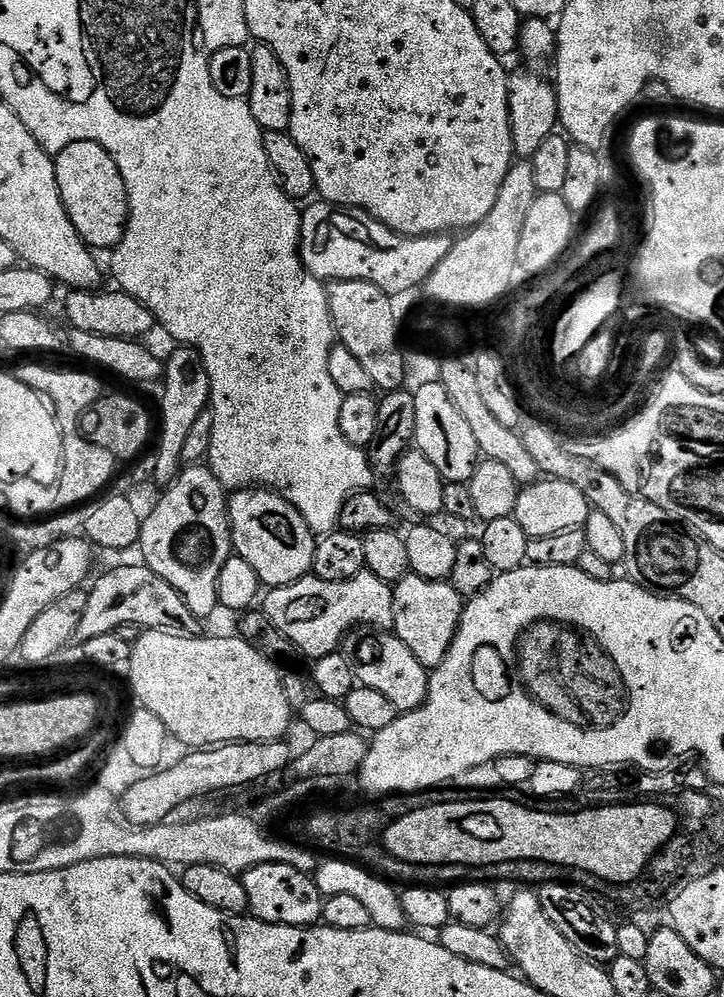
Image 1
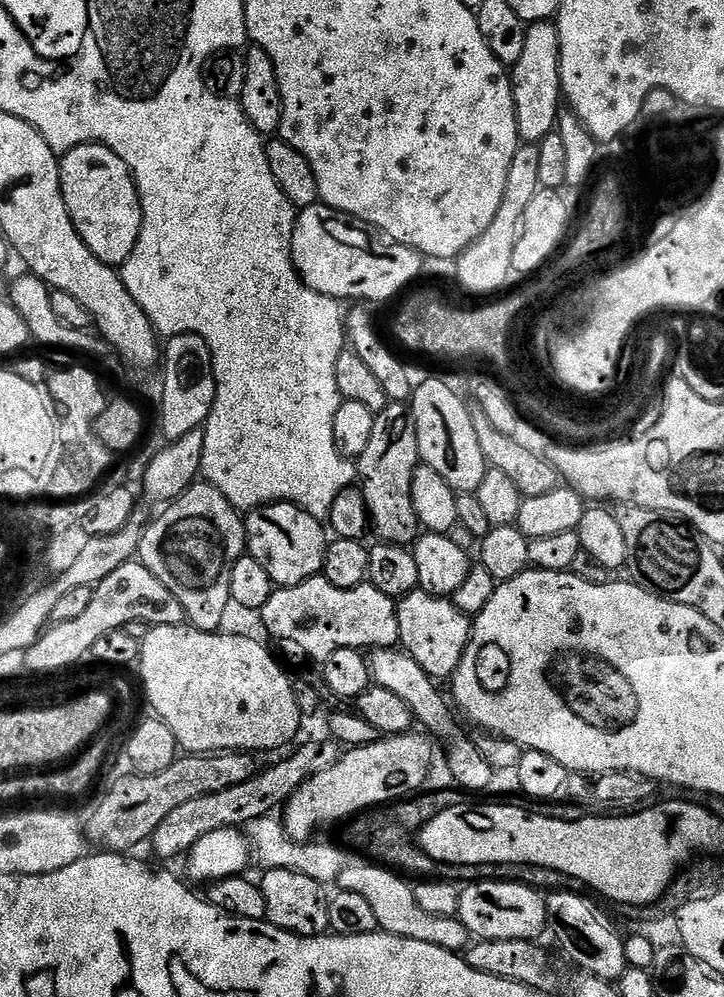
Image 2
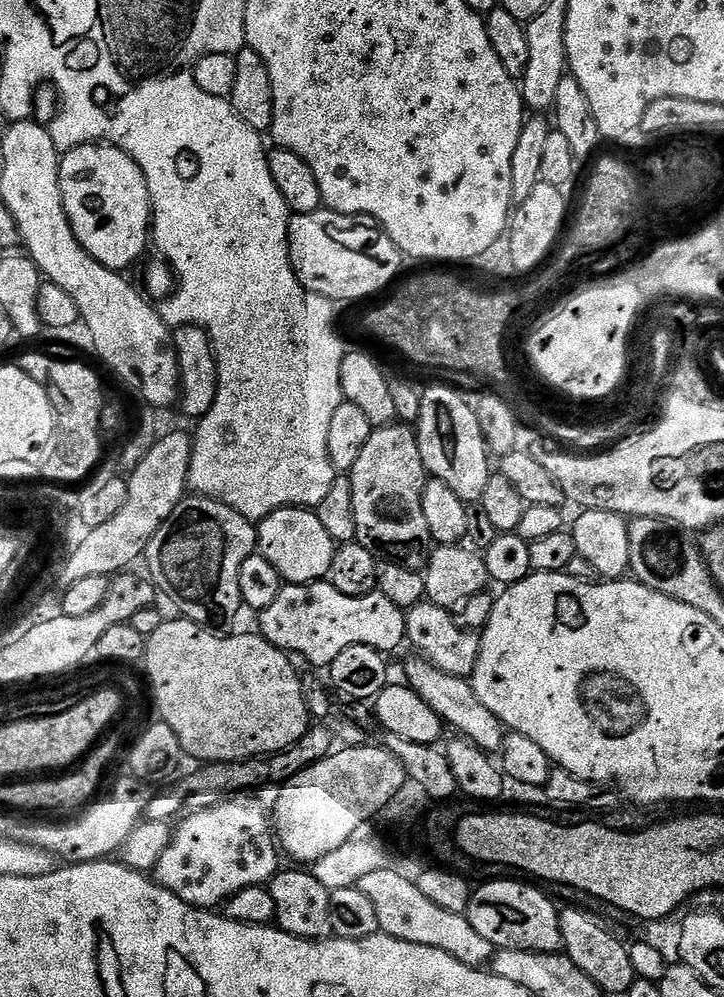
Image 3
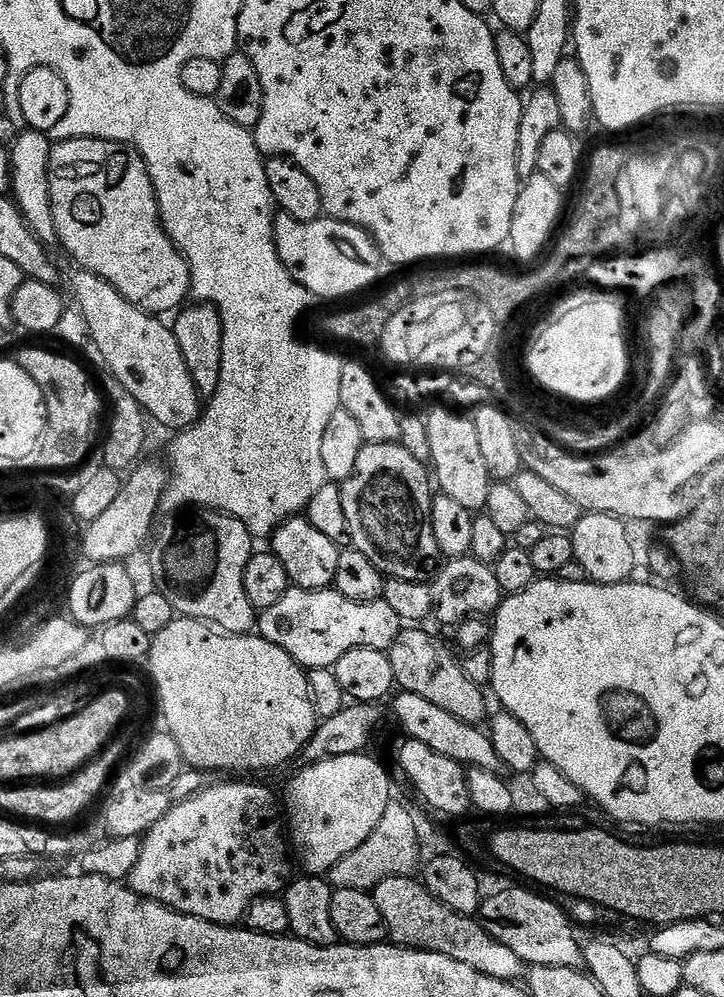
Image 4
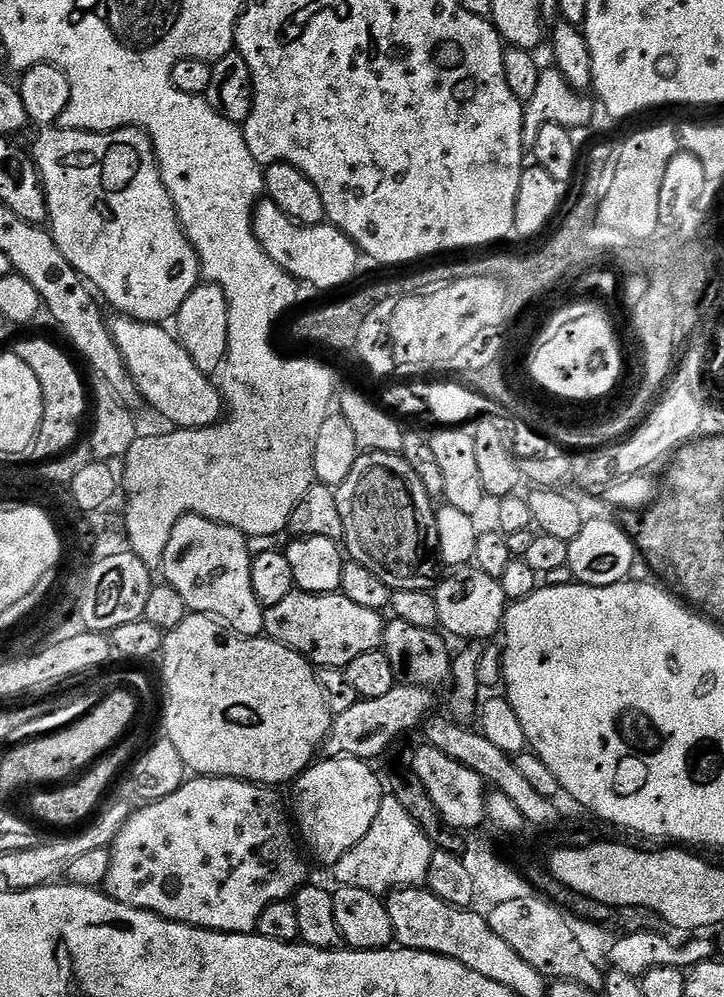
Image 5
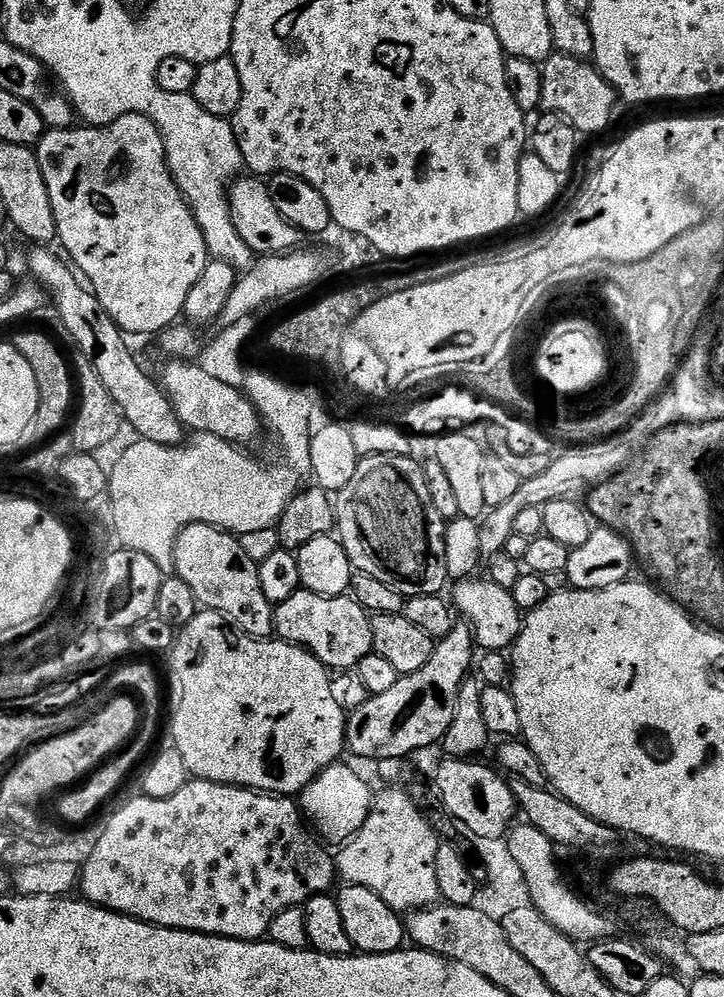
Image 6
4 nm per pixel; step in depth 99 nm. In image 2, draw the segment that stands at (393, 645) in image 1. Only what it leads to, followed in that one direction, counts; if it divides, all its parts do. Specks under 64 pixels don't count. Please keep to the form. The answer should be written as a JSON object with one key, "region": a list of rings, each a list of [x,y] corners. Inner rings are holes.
{"region":[[[373,648],[368,656],[368,669],[372,672],[372,683],[375,687],[385,688],[386,690],[391,690],[394,694],[398,694],[398,698],[402,698],[402,702],[406,702],[410,706],[413,721],[415,721],[419,727],[421,724],[422,727],[429,728],[429,730],[424,730],[431,733],[433,737],[436,735],[442,743],[448,744],[448,772],[452,775],[452,780],[458,787],[465,788],[468,792],[484,792],[491,786],[494,770],[490,766],[490,762],[486,762],[486,758],[482,758],[482,750],[478,750],[475,739],[473,739],[471,735],[468,737],[467,734],[460,729],[459,722],[452,717],[453,709],[450,707],[446,696],[446,701],[444,701],[444,696],[440,693],[441,685],[433,680],[430,674],[426,674],[426,670],[422,670],[422,666],[418,666],[418,662],[414,662],[412,656],[396,648]]]}

